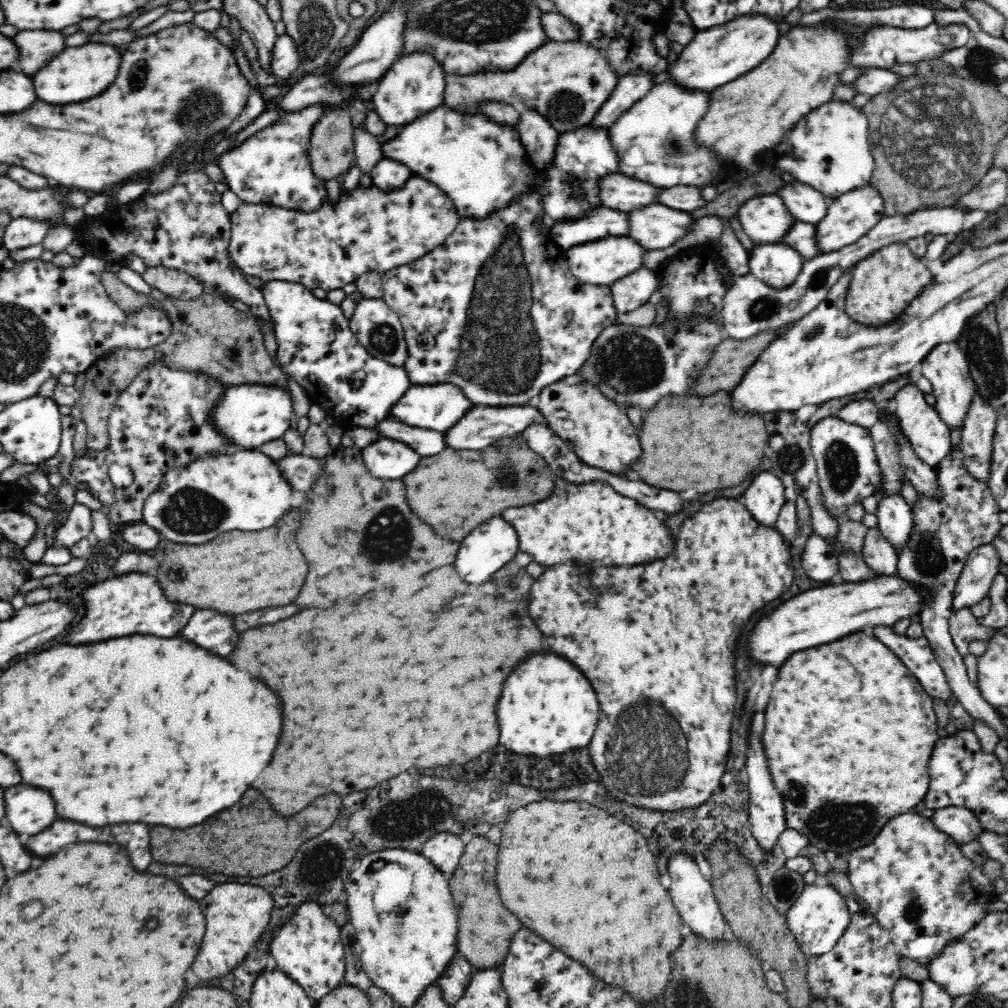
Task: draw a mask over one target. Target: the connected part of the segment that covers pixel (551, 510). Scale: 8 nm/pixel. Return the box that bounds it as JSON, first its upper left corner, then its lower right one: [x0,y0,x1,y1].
[504,478,676,566]

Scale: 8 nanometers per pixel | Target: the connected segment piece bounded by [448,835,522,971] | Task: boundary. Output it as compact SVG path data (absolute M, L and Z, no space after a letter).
M474 835L465 843L465 849L456 870L448 876L449 889L458 915L457 949L464 959L472 965L472 968L478 971L501 968L508 954L512 937L522 928L518 918L512 912L506 910L504 903L498 896L496 880L494 880L494 876L496 876L496 856L498 856L496 852L498 852L496 844L490 844L490 841L484 836L480 838L480 835Z

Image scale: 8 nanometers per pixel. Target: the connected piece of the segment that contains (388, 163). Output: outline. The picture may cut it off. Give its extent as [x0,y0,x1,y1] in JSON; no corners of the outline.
[369,158,413,194]

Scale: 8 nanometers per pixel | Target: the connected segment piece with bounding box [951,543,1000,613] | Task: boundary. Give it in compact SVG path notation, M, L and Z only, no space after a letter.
M992 543L984 544L968 556L957 580L952 598L952 611L971 610L989 595L990 586L999 574L1000 558Z

